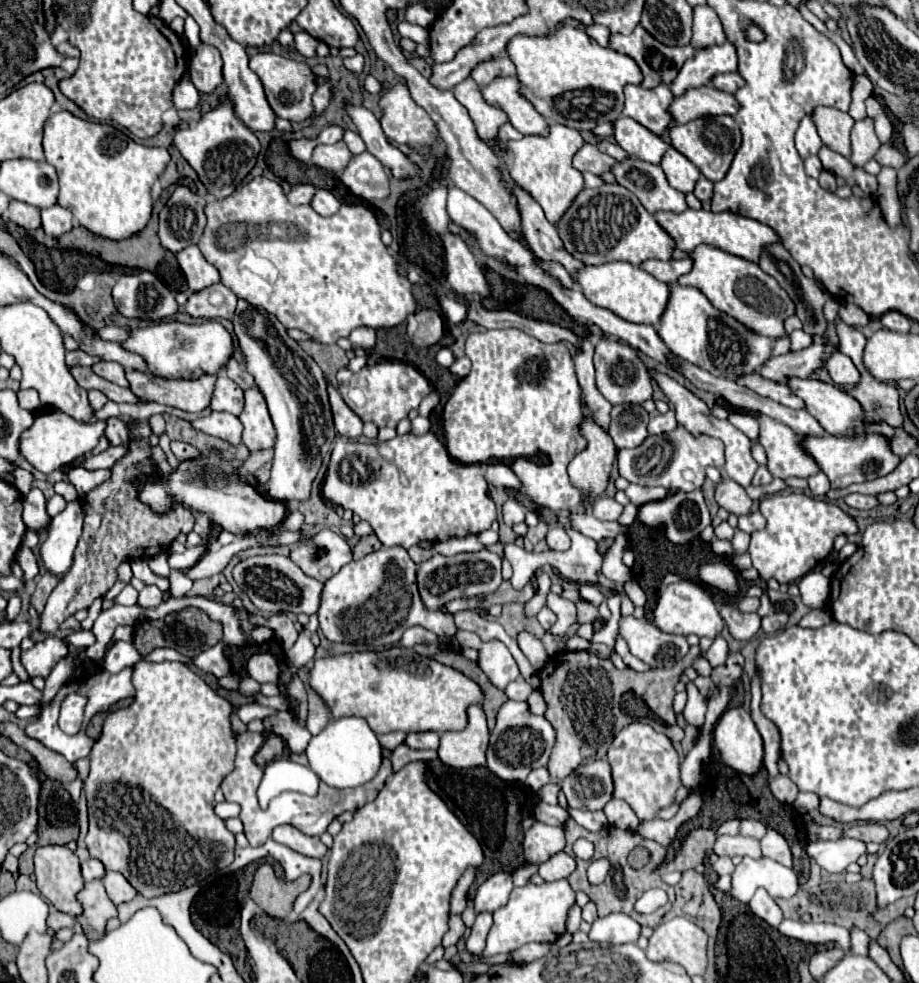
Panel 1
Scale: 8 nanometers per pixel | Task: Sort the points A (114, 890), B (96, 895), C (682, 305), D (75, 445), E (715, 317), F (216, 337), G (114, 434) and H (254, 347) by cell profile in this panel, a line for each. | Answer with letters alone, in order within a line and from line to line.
A
B
C E
D
F
G
H

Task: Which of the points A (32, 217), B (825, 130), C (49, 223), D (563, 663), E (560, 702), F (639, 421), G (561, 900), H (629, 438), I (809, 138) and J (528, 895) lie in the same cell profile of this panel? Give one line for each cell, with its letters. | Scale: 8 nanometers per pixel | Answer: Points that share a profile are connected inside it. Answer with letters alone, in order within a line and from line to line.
A
B
C
D E
F H
G J
I

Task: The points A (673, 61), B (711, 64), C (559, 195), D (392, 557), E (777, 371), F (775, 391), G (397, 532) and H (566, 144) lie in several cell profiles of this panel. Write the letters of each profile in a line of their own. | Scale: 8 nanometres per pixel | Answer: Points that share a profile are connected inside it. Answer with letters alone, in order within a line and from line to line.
A
B
C H
D
E
F
G

